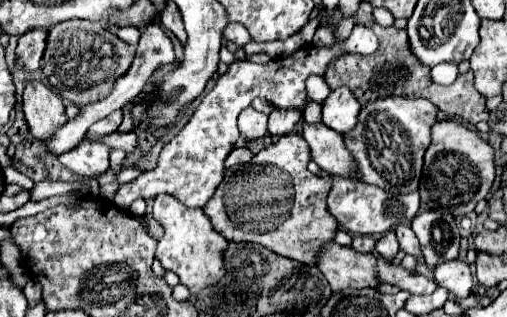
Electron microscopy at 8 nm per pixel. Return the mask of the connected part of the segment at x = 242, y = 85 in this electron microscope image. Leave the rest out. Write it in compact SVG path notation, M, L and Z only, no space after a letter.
M355 26L349 40L345 42L345 46L325 46L325 48L317 48L317 46L307 46L307 48L301 48L297 50L295 54L291 56L285 56L285 58L275 58L267 64L253 64L249 60L235 60L233 64L229 64L229 70L215 82L215 88L201 100L201 104L197 106L197 110L193 112L193 116L189 118L189 122L179 130L179 134L163 146L161 154L159 154L159 160L157 160L157 166L153 170L147 170L143 172L137 180L129 182L129 184L121 184L113 196L113 202L117 198L125 198L125 208L131 206L133 200L137 198L153 198L161 192L167 192L167 194L173 194L173 196L179 196L179 200L183 200L183 204L187 206L193 206L193 208L203 208L205 202L213 196L215 188L219 186L219 182L223 180L223 172L225 172L225 158L229 156L229 152L233 150L237 138L239 138L239 132L237 132L237 116L241 114L241 110L245 110L257 96L265 96L267 102L271 102L275 108L305 108L305 100L307 100L307 92L305 92L305 78L311 76L311 74L323 74L327 64L339 56L341 52L355 52L355 54L371 54L377 50L377 36L365 28L365 26Z

